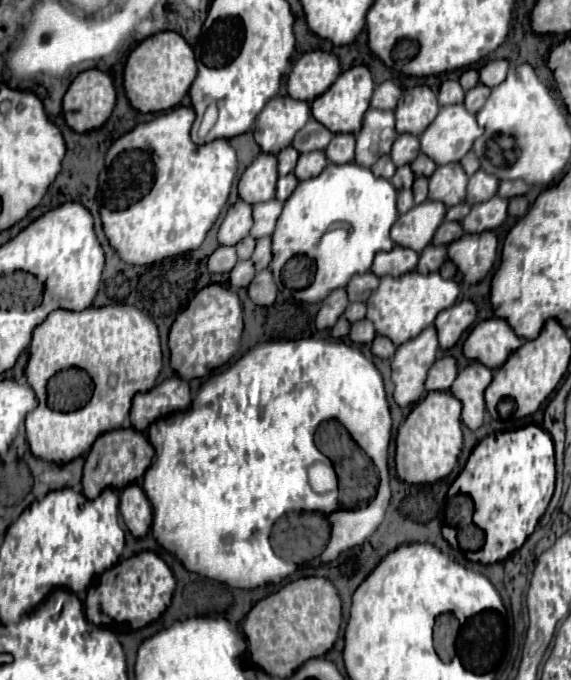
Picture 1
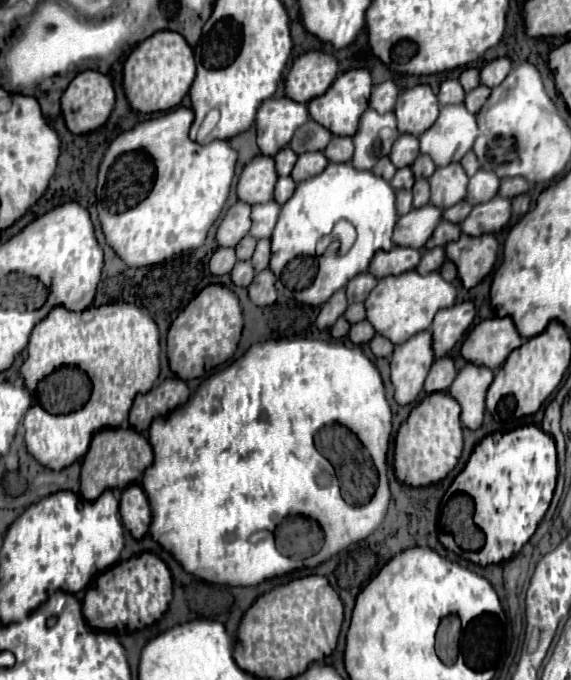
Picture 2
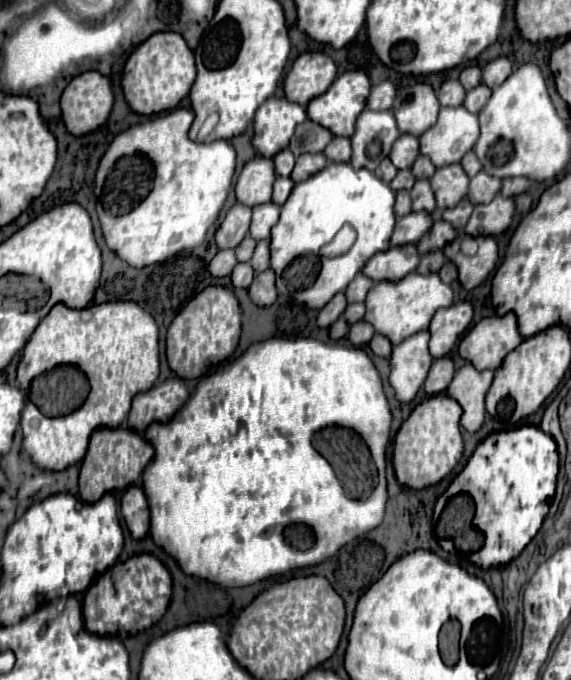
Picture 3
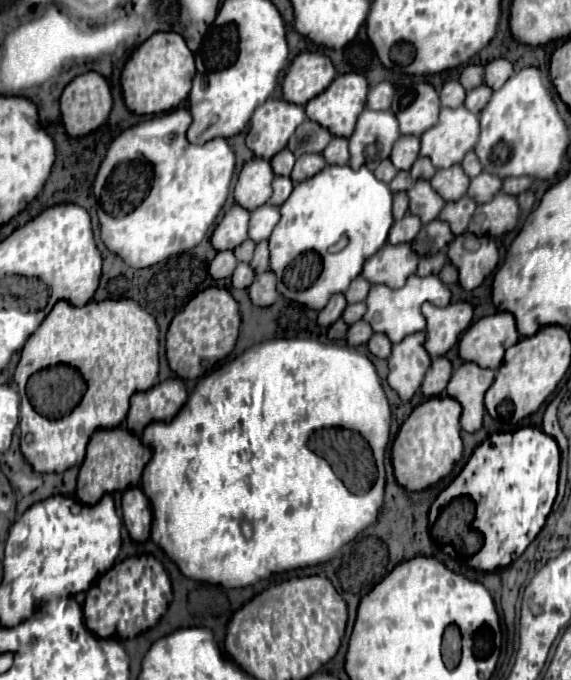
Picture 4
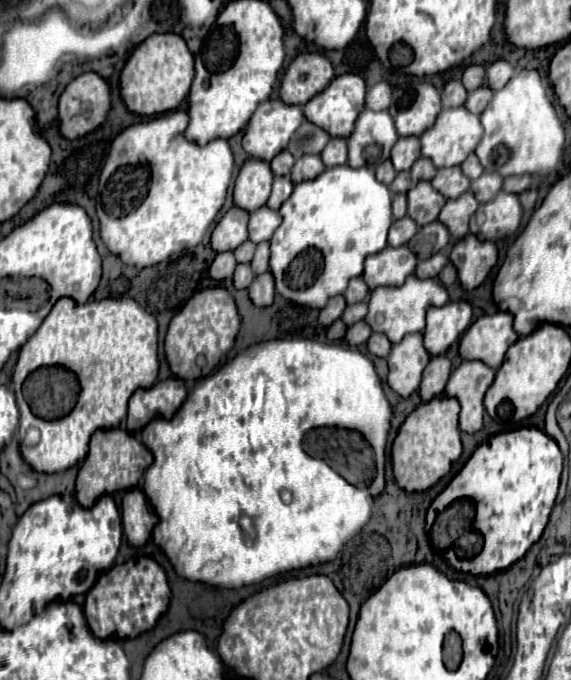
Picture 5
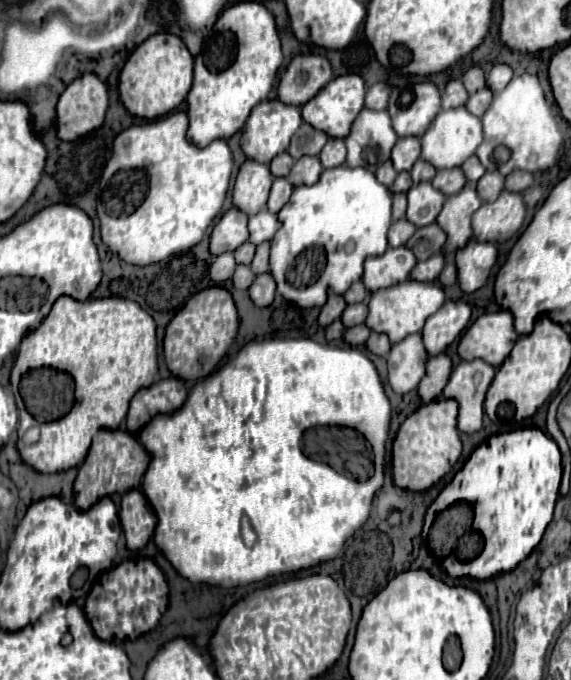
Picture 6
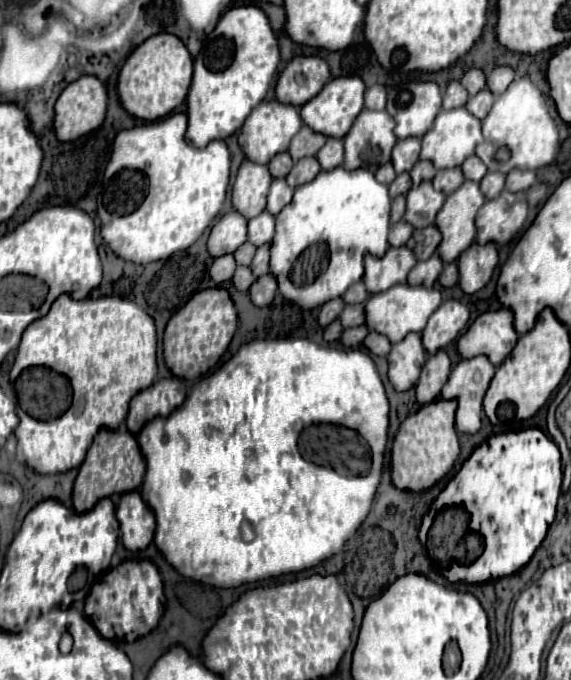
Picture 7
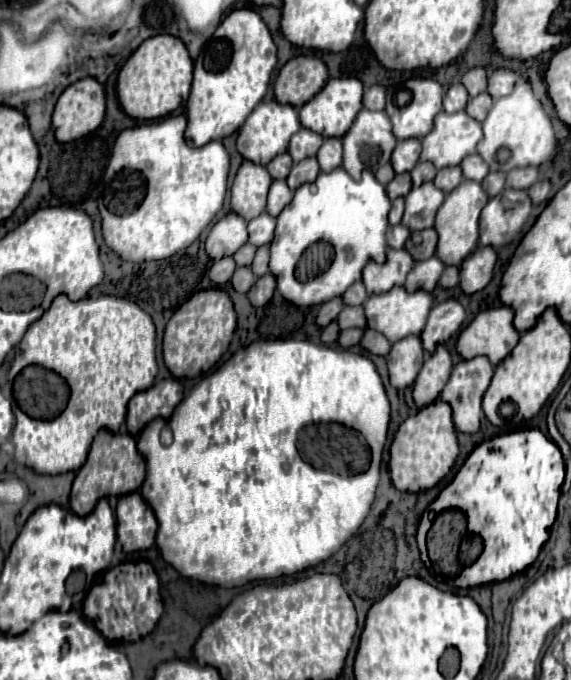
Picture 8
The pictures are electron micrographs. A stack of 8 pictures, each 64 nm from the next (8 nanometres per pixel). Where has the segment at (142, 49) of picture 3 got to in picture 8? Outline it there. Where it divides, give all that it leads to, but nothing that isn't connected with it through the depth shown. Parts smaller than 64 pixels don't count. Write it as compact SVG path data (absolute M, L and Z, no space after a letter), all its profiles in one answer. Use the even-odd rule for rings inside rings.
M160 34L148 38L138 46L138 50L128 58L118 74L116 94L122 110L140 120L154 120L174 112L186 102L192 86L192 60L180 38L170 34Z

